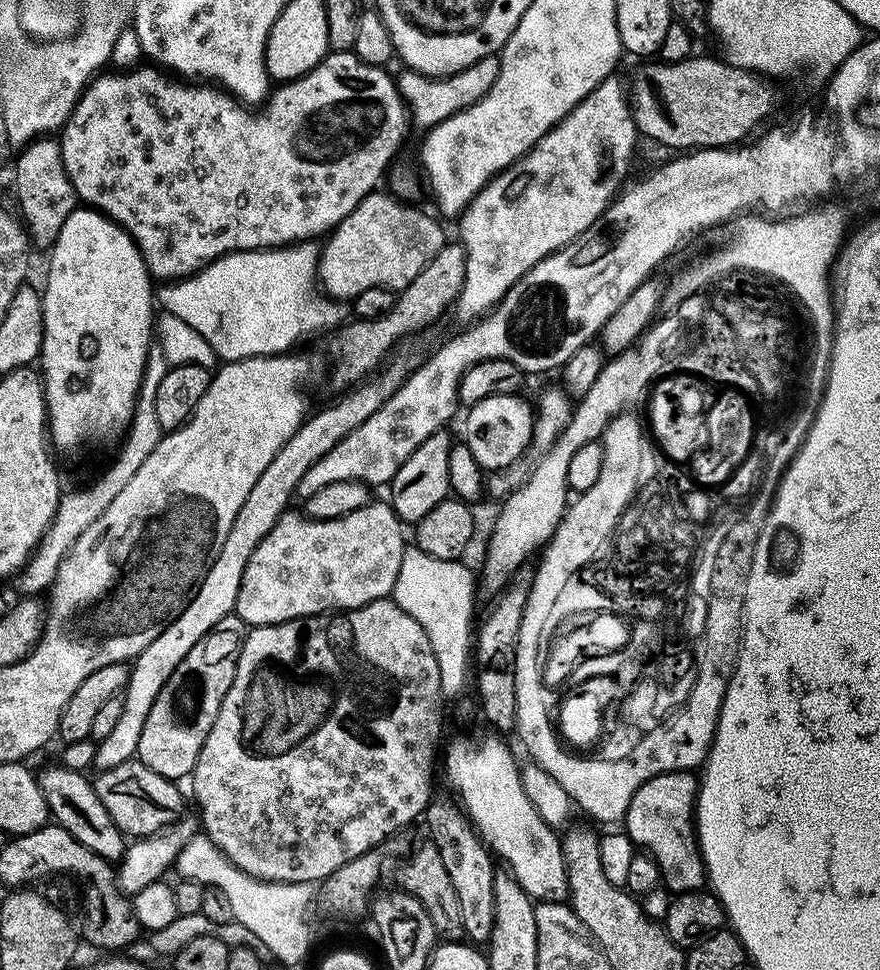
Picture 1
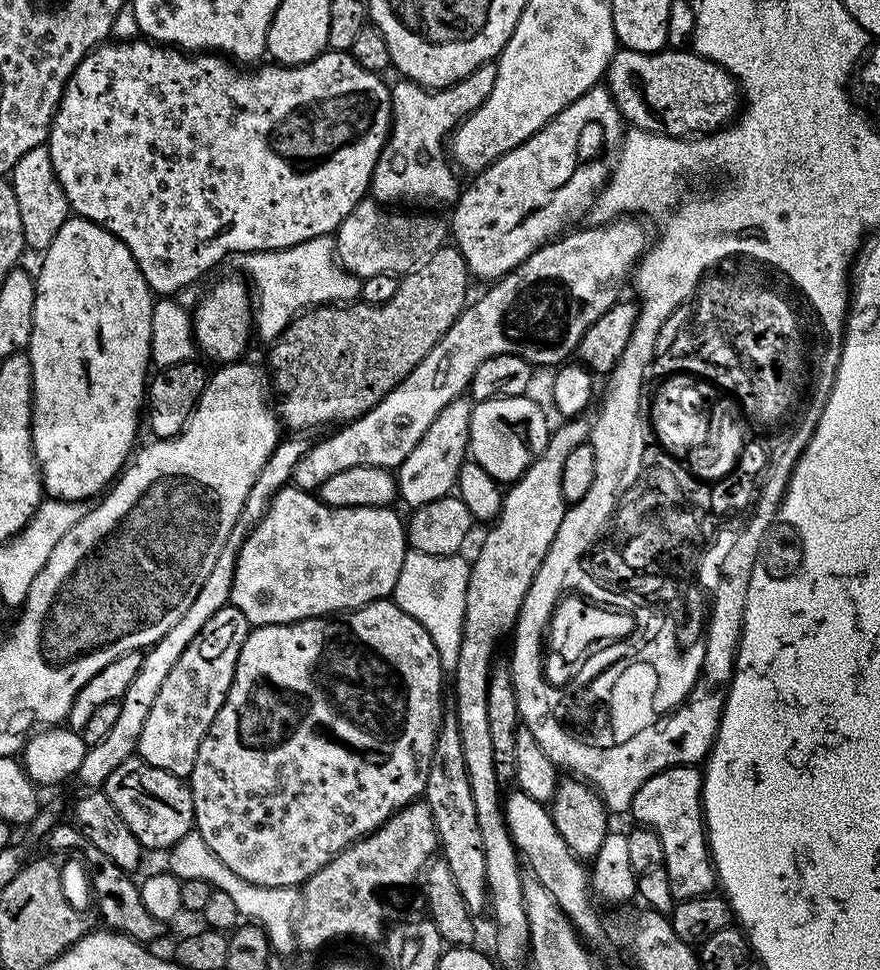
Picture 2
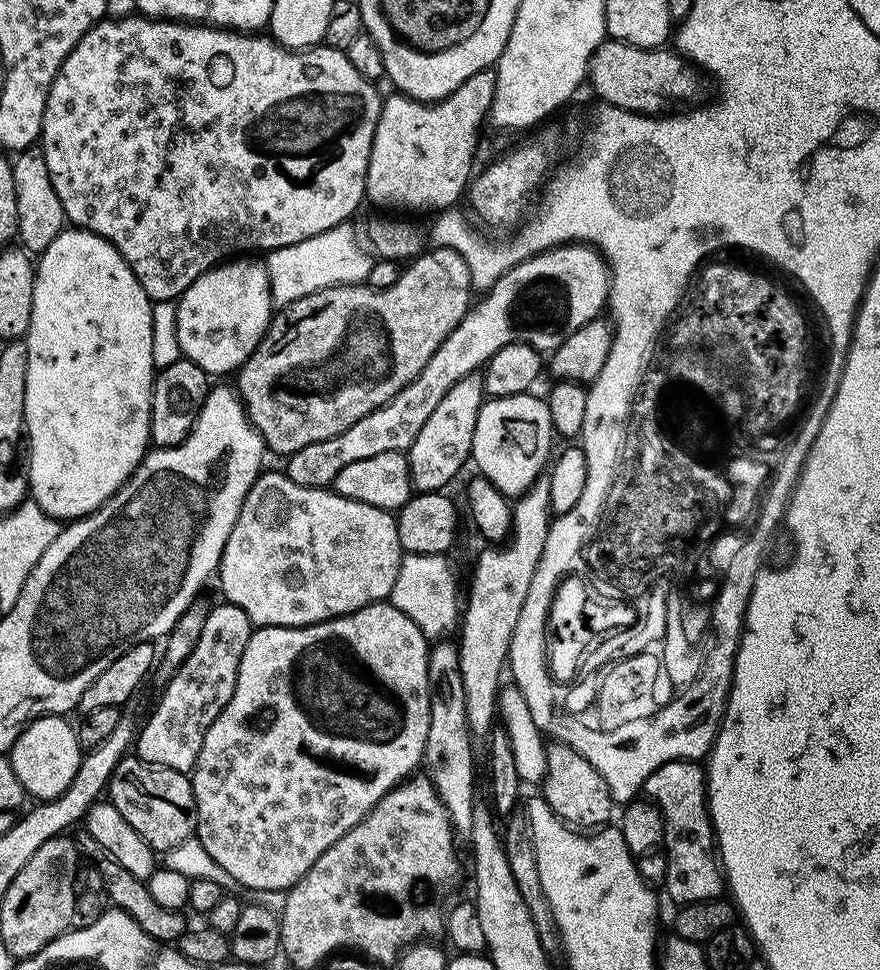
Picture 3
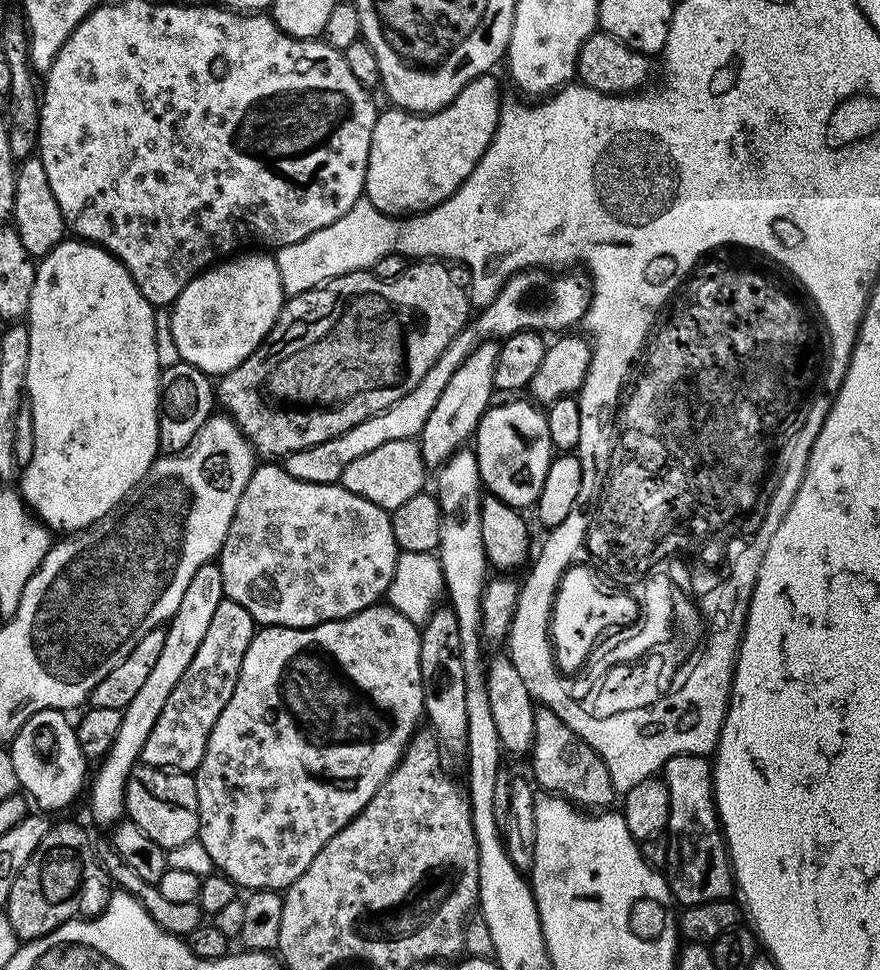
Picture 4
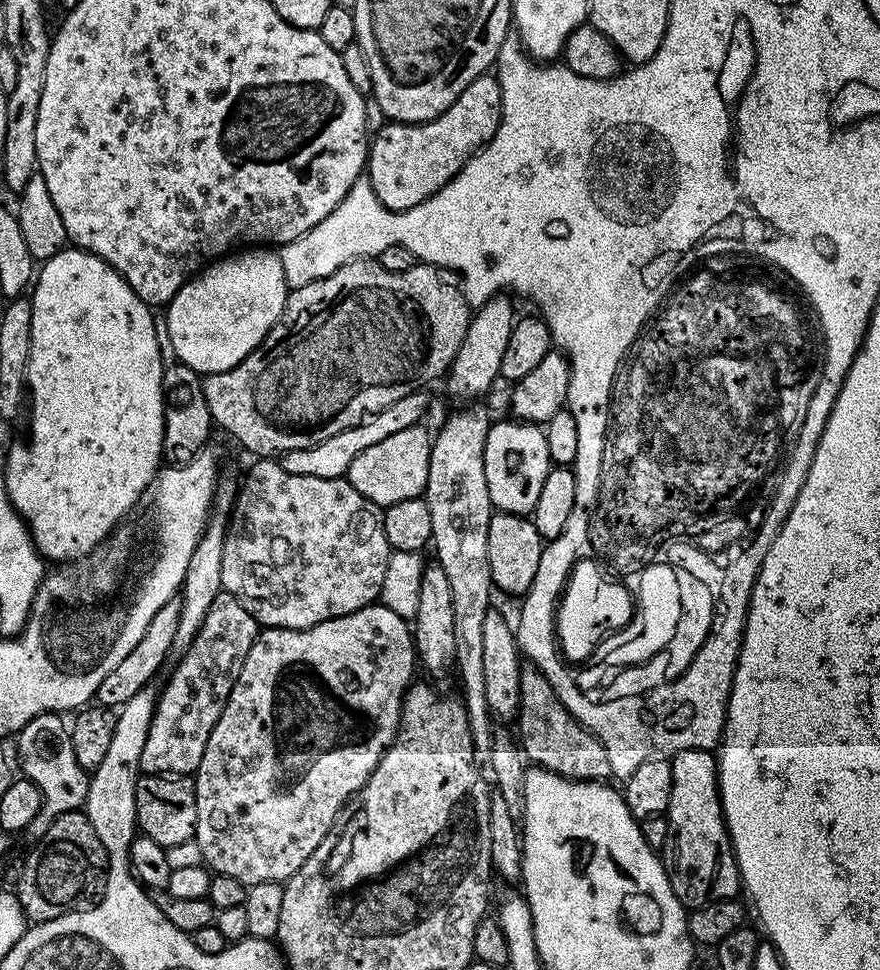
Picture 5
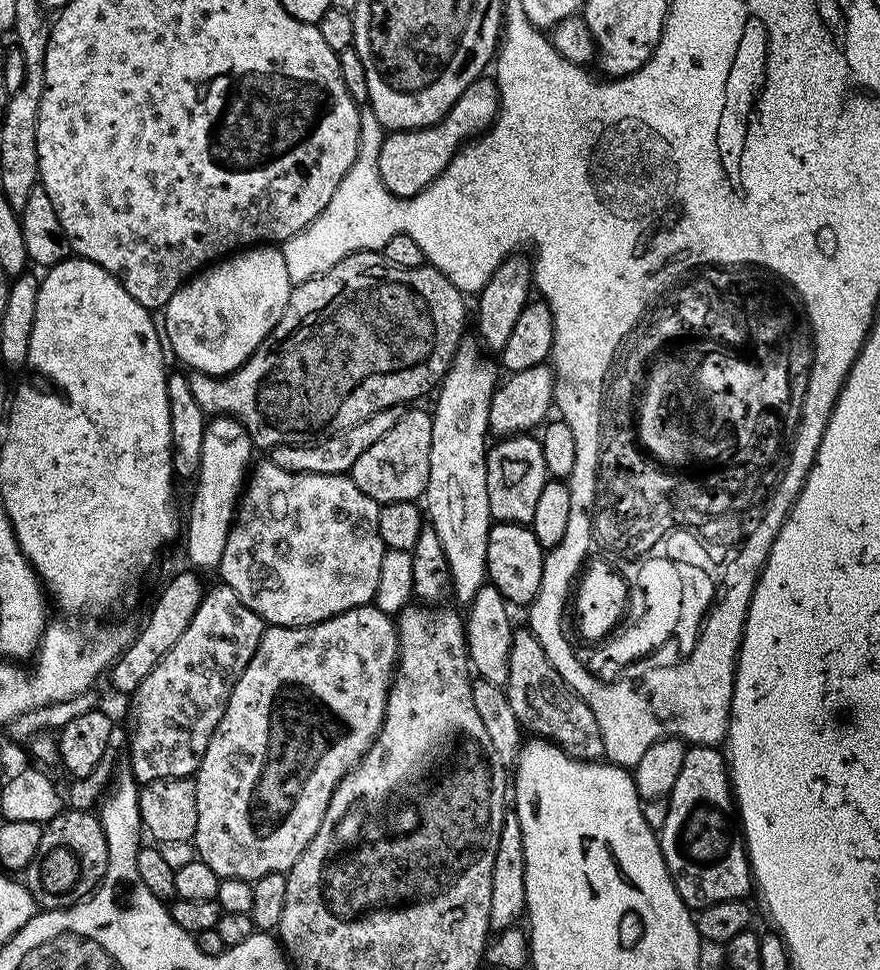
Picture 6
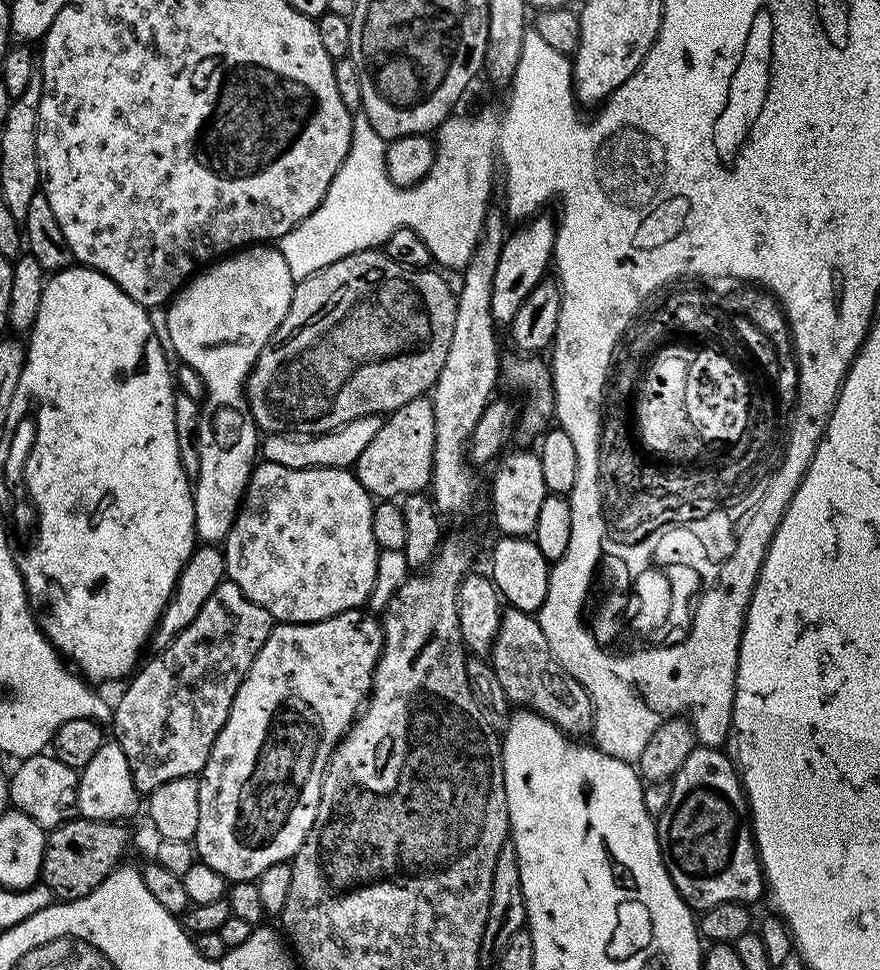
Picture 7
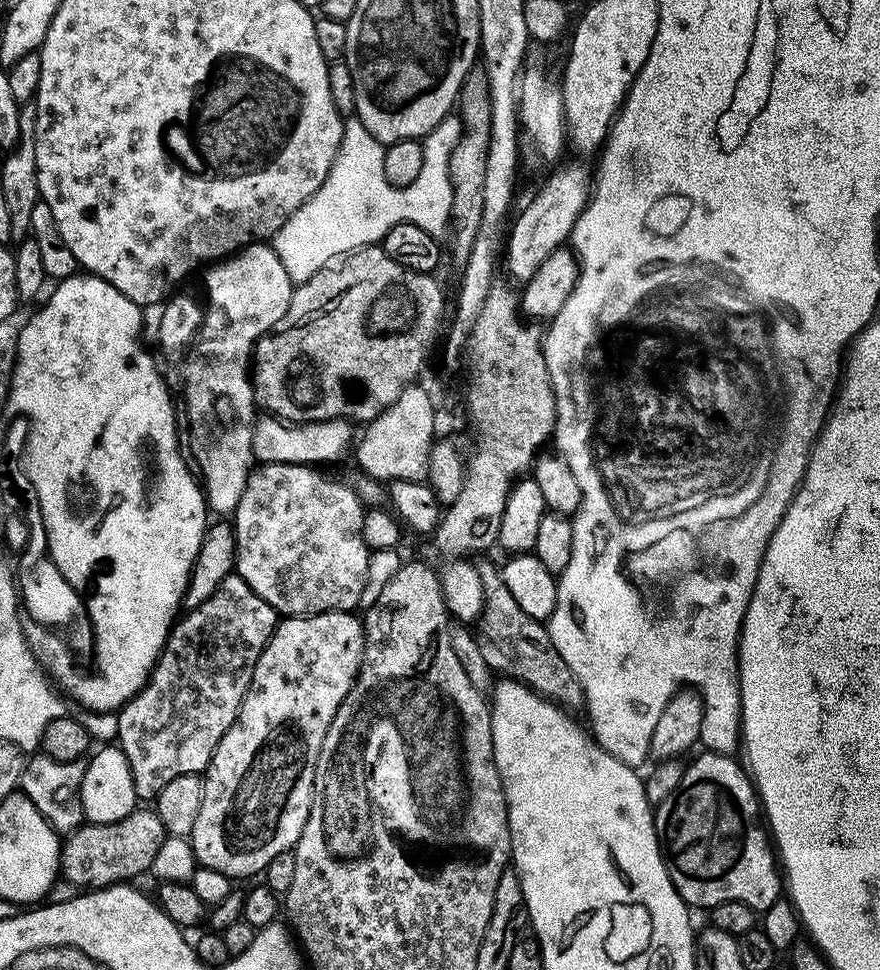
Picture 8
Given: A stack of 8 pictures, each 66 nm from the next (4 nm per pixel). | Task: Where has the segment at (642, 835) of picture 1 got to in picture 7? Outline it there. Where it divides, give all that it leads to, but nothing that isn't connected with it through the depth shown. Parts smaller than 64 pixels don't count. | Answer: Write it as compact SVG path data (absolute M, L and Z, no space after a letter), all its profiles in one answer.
M697 746L682 762L682 770L672 777L670 806L658 817L660 852L674 886L688 907L703 910L722 902L755 905L760 895L765 895L764 869L760 866L760 854L756 851L756 838L752 834L752 821L742 787L737 765L731 755L723 756L716 746Z

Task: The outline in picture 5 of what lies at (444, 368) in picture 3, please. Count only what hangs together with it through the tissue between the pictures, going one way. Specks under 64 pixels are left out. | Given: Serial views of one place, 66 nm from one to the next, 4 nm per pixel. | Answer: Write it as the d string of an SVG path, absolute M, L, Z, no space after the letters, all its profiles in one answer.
M427 391L411 392L406 398L398 398L394 406L382 410L378 414L369 416L358 426L350 426L350 430L342 430L342 434L334 434L334 438L326 438L326 442L315 444L302 450L290 450L279 457L281 464L289 474L309 476L310 478L334 478L341 479L347 473L350 462L367 450L370 446L378 446L382 438L390 438L390 434L398 434L398 430L406 430L406 426L414 426L425 418L424 411L428 408Z

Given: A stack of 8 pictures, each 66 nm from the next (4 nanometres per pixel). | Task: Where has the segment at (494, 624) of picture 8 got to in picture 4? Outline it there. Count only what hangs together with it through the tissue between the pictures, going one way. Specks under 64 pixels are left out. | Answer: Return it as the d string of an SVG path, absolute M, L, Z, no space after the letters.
M543 706L535 709L534 738L532 739L530 759L532 759L532 768L536 771L537 781L535 780L535 783L537 785L540 783L544 787L541 789L547 793L562 796L565 800L588 810L604 810L611 805L608 803L611 802L612 796L614 797L614 789L606 762L582 736L574 734L574 730L570 730L570 726L566 726L566 722L562 722L562 718L558 718L558 714L554 714L554 710Z

